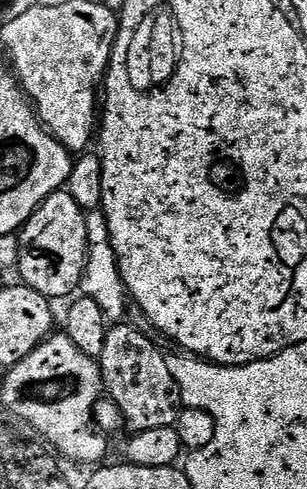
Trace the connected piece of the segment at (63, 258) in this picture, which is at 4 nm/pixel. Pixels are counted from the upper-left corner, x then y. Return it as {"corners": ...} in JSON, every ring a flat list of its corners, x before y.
{"corners":[[66,189,55,191,24,222,18,234,20,252,16,271,20,275,19,282,50,301,75,296,84,277,84,263,88,259,88,221,74,197,70,197]]}

